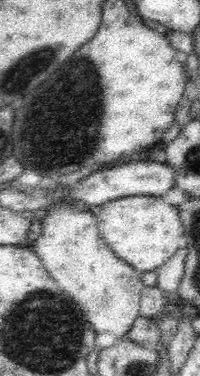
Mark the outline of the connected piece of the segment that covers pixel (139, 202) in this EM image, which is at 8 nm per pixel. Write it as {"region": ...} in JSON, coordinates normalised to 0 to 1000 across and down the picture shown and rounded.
{"region":[[[785,521],[585,527],[475,559],[510,641],[560,673],[650,702],[685,726],[760,723],[915,654],[915,596],[890,551]]]}

